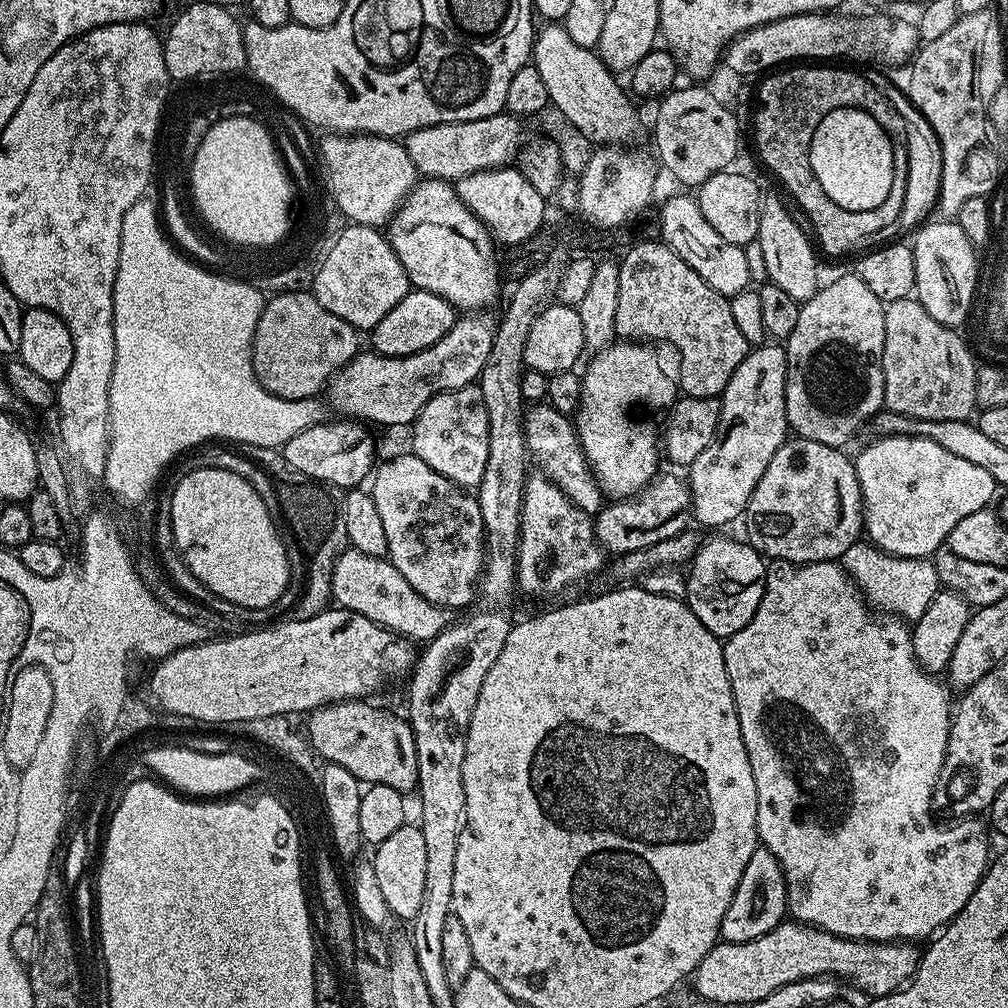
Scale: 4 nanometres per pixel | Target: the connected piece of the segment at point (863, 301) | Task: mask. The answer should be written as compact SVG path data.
M855 274L840 276L829 284L827 281L819 292L801 303L794 334L790 334L786 341L788 373L784 383L788 427L799 439L843 449L844 443L854 439L856 431L863 424L865 427L884 408L884 306L878 294L873 294L870 286Z

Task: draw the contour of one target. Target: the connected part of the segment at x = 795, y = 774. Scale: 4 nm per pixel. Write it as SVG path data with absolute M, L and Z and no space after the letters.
M834 560L813 564L776 562L765 571L762 602L758 602L754 618L750 618L750 622L746 622L738 634L727 637L723 645L726 674L734 694L734 706L738 710L742 742L750 758L750 770L754 770L754 790L758 790L756 834L759 843L774 854L780 869L784 871L791 919L801 924L811 924L823 932L833 932L835 936L847 940L917 942L923 936L931 937L939 933L949 920L960 913L962 906L966 906L970 894L974 894L980 879L987 872L990 832L980 818L960 818L940 828L939 822L932 817L932 795L936 792L936 783L946 758L954 715L954 696L952 700L949 685L939 675L925 672L916 660L911 627L899 616L873 610L843 563Z

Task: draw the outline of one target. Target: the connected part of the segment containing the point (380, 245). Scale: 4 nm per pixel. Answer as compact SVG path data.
M353 223L344 227L348 228L331 241L310 291L330 314L338 314L358 330L370 330L406 298L410 290L408 275L381 229Z

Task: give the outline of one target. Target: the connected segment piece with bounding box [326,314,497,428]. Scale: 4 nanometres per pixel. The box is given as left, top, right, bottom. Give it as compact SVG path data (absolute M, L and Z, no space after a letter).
M464 314L441 340L426 350L418 350L418 354L382 356L375 350L361 351L328 381L327 407L337 408L338 413L360 422L369 420L388 428L411 425L434 394L465 388L479 381L496 337L496 326L497 321L491 320L488 314Z

